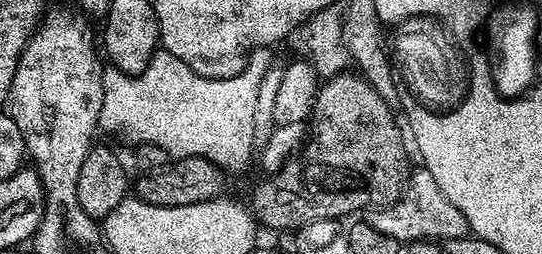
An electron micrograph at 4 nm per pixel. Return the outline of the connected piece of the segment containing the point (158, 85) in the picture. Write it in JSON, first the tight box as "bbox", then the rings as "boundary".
{"bbox":[99,48,274,173],"boundary":[[[256,48],[249,56],[249,64],[237,76],[212,80],[206,76],[195,74],[191,66],[179,62],[164,50],[158,51],[138,76],[128,76],[112,66],[102,71],[103,106],[99,121],[102,129],[109,132],[126,132],[133,142],[148,142],[163,146],[170,157],[202,156],[210,160],[216,168],[226,173],[241,172],[255,156],[253,131],[255,130],[255,98],[259,94],[259,84],[263,82],[263,74],[274,67],[274,53],[267,48]]]}

